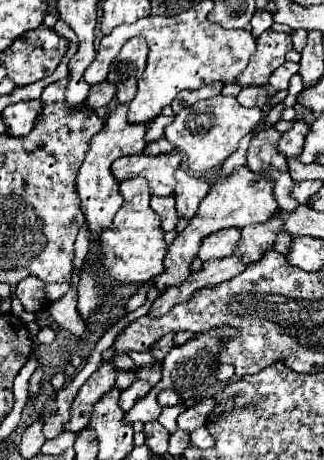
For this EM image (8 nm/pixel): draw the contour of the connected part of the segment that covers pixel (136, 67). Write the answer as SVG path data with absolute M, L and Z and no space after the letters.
M132 37L130 41L126 41L118 57L112 61L106 81L118 87L116 99L120 103L128 103L134 99L136 83L146 69L146 55L148 55L146 41L142 37Z

